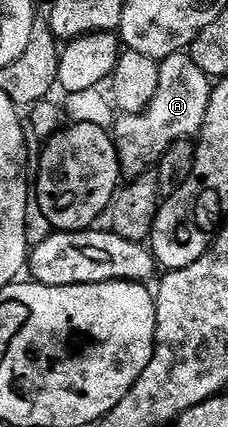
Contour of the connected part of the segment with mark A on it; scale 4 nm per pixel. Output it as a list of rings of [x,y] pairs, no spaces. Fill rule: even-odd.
[[[188,52],[171,54],[160,60],[159,86],[148,109],[138,114],[120,114],[114,120],[111,134],[122,174],[129,179],[137,178],[156,166],[174,141],[198,136],[205,124],[212,88],[210,76],[199,69]]]

